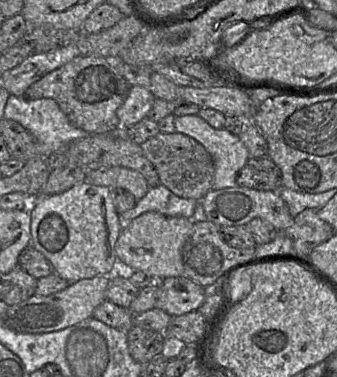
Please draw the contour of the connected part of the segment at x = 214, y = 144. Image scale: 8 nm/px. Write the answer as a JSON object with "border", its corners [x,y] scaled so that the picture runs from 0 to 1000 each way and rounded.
{"border":[[[588,305],[519,310],[522,350],[591,377],[623,408],[638,446],[629,501],[703,493],[700,462],[742,419],[706,358],[668,340],[638,342]]]}

